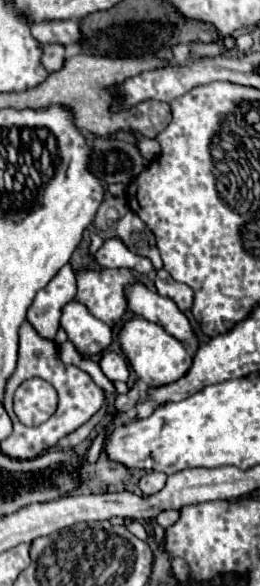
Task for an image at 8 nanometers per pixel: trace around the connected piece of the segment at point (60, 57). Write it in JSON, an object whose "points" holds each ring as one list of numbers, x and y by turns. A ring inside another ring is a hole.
{"points":[[44,45,44,55,42,55,42,63,44,67,52,73,52,71,60,71,62,65,66,61,66,53,64,47,58,45]]}

